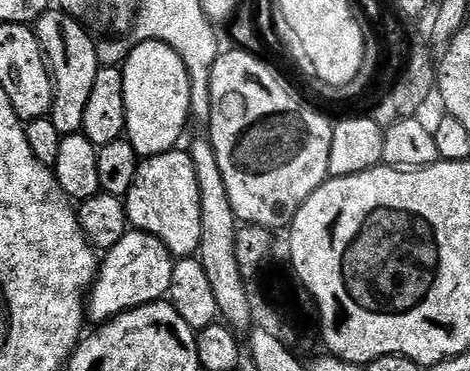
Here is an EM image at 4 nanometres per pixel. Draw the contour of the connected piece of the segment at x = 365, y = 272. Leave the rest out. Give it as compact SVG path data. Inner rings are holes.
M375 205L363 217L339 257L343 295L357 309L369 315L379 315L381 319L377 323L385 325L385 321L389 321L387 325L391 325L391 321L423 307L435 285L447 285L439 279L441 255L447 253L441 253L435 227L429 219L391 205Z

